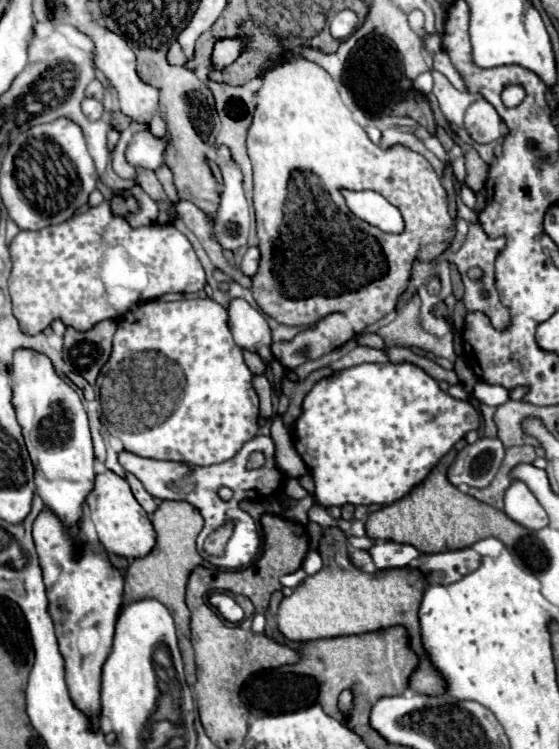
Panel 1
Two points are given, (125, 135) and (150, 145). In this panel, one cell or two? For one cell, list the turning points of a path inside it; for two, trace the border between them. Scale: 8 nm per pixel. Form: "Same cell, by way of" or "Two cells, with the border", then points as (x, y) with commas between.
Two cells, with the border (137, 167), (128, 162), (126, 158), (126, 150), (130, 145), (133, 136), (136, 133), (142, 132), (142, 130), (150, 129)

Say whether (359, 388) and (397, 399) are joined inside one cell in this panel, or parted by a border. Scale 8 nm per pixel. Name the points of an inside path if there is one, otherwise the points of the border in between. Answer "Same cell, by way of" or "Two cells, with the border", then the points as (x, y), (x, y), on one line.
Same cell, by way of (378, 395)

